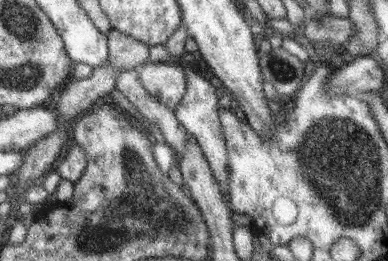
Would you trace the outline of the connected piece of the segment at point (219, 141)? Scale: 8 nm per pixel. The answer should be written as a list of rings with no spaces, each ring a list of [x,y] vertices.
[[[165,44],[150,46],[149,61],[161,62],[164,64],[173,64],[177,67],[182,67],[182,70],[187,75],[186,93],[174,114],[178,120],[186,127],[188,135],[192,135],[200,148],[204,151],[206,160],[209,162],[211,171],[217,180],[220,187],[220,192],[228,193],[230,190],[230,154],[225,147],[225,132],[222,130],[222,123],[219,123],[220,109],[219,97],[217,97],[217,89],[201,75],[197,73],[191,65],[187,65],[185,61],[175,61],[174,56],[171,55],[168,47]]]

